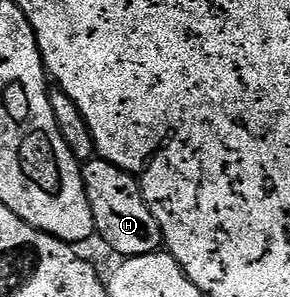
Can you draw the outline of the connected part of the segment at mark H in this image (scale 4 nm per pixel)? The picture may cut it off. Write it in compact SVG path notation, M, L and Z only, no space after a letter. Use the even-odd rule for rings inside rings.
M98 156L92 158L89 162L82 163L81 169L89 208L93 212L93 220L95 221L95 234L98 237L103 237L104 244L113 253L119 254L120 259L136 258L137 256L156 253L164 245L163 233L145 200L145 196L141 192L138 178L134 178L129 172L117 168L111 162L107 162L104 158Z

